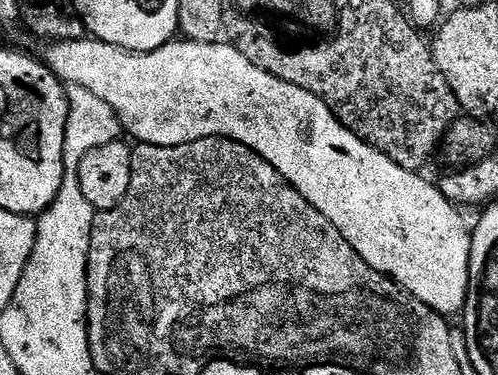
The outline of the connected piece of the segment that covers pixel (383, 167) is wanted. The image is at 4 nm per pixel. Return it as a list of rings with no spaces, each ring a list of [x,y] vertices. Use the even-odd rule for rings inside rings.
[[[86,37],[62,43],[53,41],[46,47],[49,48],[46,49],[45,55],[43,54],[43,62],[60,77],[62,83],[91,89],[102,101],[107,101],[107,105],[111,105],[111,109],[117,114],[117,120],[121,123],[122,128],[128,134],[130,131],[137,143],[174,147],[191,141],[203,141],[207,137],[215,137],[247,145],[252,151],[259,153],[259,157],[263,157],[263,161],[270,163],[304,199],[311,201],[311,205],[315,205],[315,209],[319,209],[319,213],[323,213],[323,217],[327,217],[327,221],[331,221],[331,225],[335,225],[335,229],[339,229],[339,233],[343,233],[343,237],[349,242],[351,249],[355,249],[355,253],[359,253],[359,257],[363,257],[363,261],[367,261],[367,265],[371,265],[371,269],[383,273],[388,279],[394,279],[403,290],[410,291],[416,299],[423,301],[423,305],[427,305],[432,311],[437,311],[446,317],[453,317],[456,311],[457,314],[464,312],[465,298],[469,292],[469,262],[471,261],[471,241],[473,240],[470,224],[465,224],[464,217],[457,212],[460,210],[450,203],[436,182],[428,183],[423,177],[424,174],[403,169],[403,165],[391,161],[391,157],[379,153],[379,149],[367,145],[358,135],[348,131],[335,118],[333,110],[325,104],[320,95],[311,93],[294,83],[283,81],[279,77],[267,73],[267,69],[259,69],[259,65],[247,61],[247,57],[243,57],[243,53],[239,53],[239,49],[235,49],[233,44],[228,41],[215,43],[174,41],[154,51],[125,51],[121,47],[105,43],[102,39]]]

